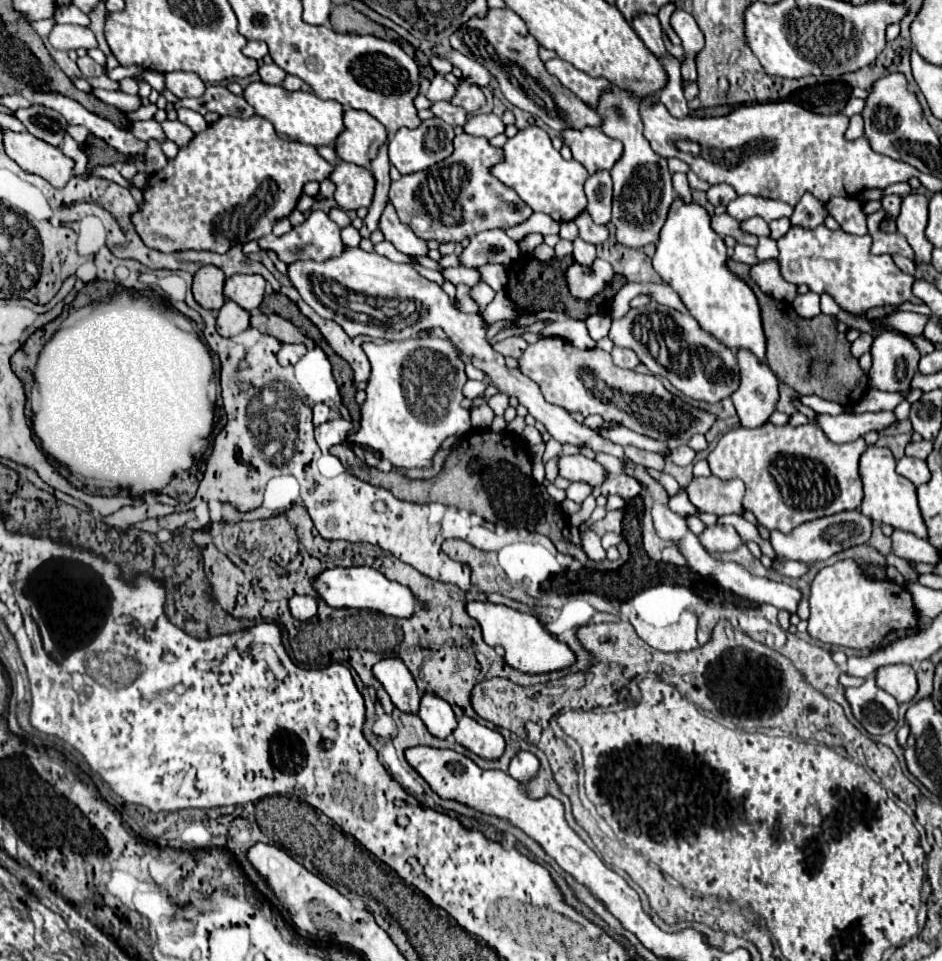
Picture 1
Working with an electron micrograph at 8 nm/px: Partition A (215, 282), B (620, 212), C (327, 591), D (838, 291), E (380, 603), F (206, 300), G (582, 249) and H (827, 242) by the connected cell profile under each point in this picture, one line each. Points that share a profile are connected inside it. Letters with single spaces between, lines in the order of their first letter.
A F
B
C E
D H
G

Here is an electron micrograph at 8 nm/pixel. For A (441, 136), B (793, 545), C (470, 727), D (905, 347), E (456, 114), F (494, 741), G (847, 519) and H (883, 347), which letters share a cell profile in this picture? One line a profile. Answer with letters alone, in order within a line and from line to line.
A
B G
C F
D H
E

